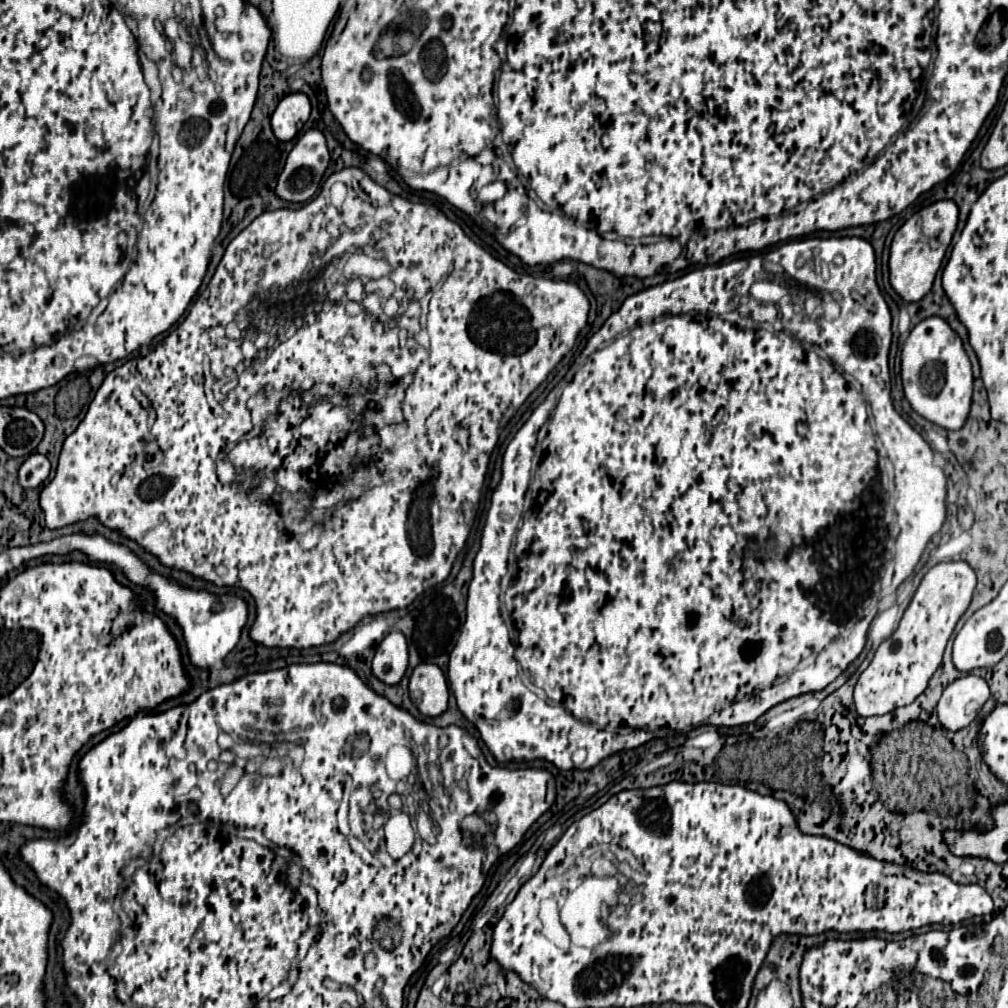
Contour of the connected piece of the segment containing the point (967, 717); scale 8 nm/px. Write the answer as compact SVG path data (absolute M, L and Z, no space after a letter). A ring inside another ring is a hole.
M973 673L957 677L943 689L943 695L939 699L937 713L941 725L949 731L967 727L975 719L987 697L989 685L983 677Z

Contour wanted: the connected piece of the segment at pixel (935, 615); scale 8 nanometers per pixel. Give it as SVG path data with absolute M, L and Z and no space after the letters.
M965 561L937 563L925 573L925 577L921 579L921 583L919 583L915 595L913 595L909 607L905 609L905 613L901 617L901 623L899 623L897 631L879 645L879 649L875 651L873 661L861 673L861 677L859 677L857 685L855 685L855 707L857 707L857 713L861 717L883 715L883 713L893 711L895 707L909 705L925 691L927 681L931 679L931 675L941 665L941 657L943 657L945 645L947 645L947 641L949 641L959 617L967 611L967 607L971 603L973 589L975 589L975 571Z

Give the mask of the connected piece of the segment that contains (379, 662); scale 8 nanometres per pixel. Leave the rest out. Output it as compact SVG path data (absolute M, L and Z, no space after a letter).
M391 631L377 647L373 673L387 685L397 685L407 671L407 641L401 631Z

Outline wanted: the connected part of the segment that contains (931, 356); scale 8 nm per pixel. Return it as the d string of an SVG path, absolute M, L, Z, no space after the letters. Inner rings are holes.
M927 317L911 329L901 351L901 379L905 397L915 413L945 429L963 427L971 407L973 373L961 337L943 317Z

